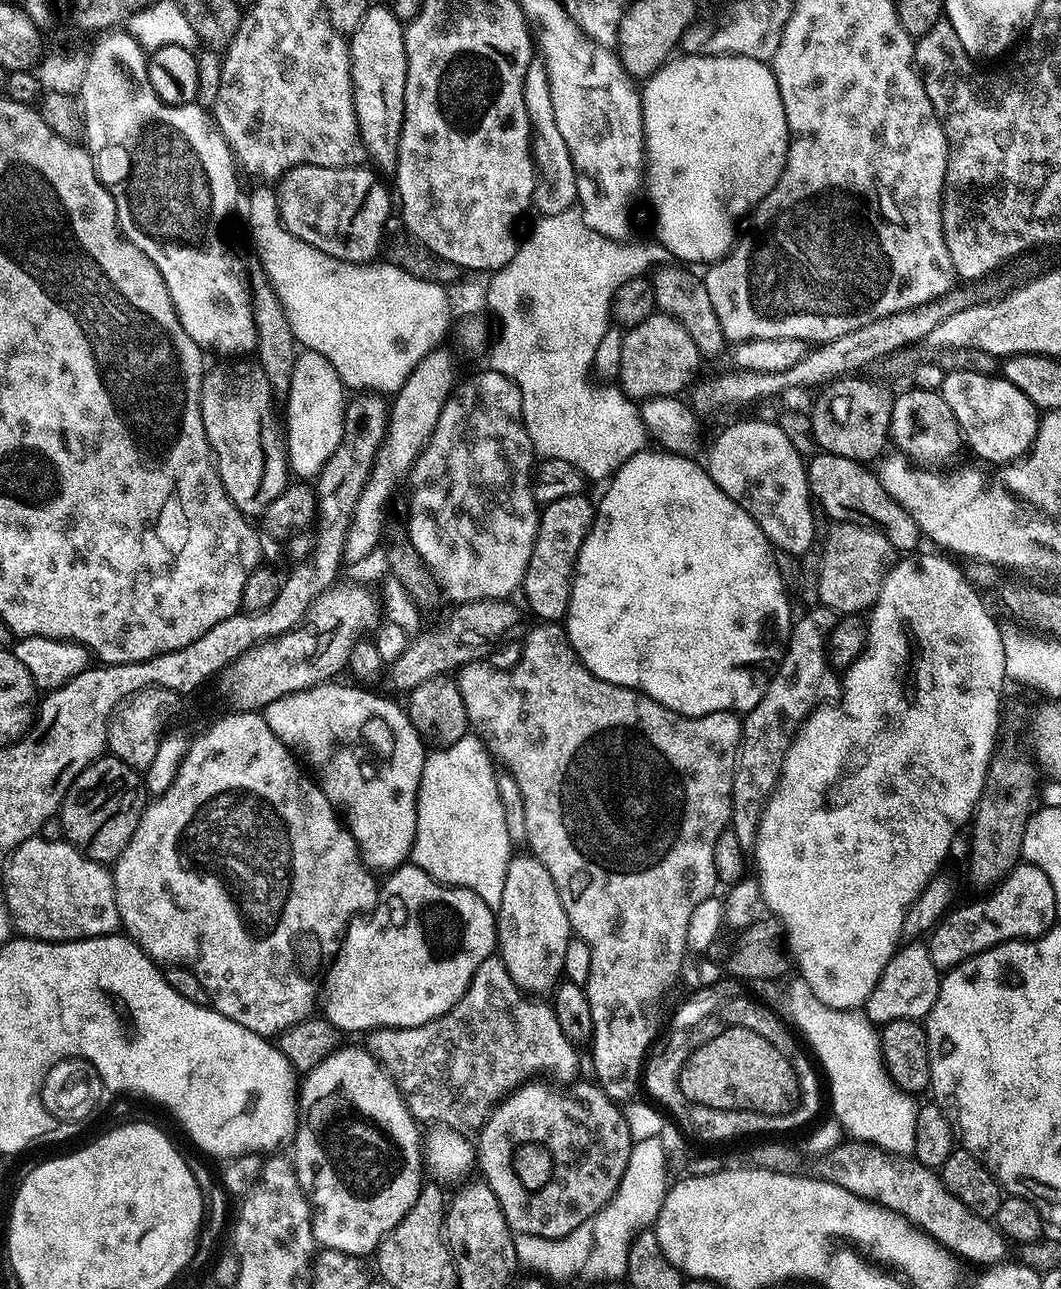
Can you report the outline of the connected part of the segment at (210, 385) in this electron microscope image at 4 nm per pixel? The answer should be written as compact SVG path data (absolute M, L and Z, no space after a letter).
M220 362L217 368L209 367L204 373L200 391L200 409L202 422L206 430L208 447L214 457L216 471L224 483L224 489L232 504L249 518L259 517L284 493L290 483L290 469L286 459L286 448L282 443L282 432L276 429L276 420L272 417L272 400L274 393L266 374L255 363Z

